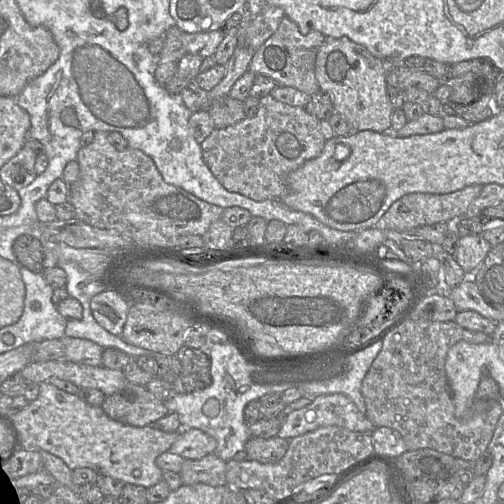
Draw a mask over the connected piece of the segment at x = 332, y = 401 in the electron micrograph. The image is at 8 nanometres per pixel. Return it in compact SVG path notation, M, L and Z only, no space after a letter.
M333 393L317 396L307 406L288 414L278 436L290 440L323 426L340 426L364 433L375 429L349 397Z

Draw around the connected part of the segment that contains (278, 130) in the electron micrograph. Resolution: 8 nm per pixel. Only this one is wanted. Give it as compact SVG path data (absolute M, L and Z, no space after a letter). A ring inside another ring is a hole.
M272 95L259 99L257 113L226 128L215 128L201 143L205 163L218 181L231 192L239 193L256 201L279 199L286 189L288 175L306 161L320 155L326 139L320 129L320 120L305 108L290 106L275 100Z

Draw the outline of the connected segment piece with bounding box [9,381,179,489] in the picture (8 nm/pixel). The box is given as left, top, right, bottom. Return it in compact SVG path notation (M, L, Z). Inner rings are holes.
M42 382L39 387L37 399L30 402L9 421L19 451L44 450L62 459L71 470L90 468L98 474L110 476L125 484L140 485L147 489L163 479L163 471L157 466L156 459L160 454L170 450L179 432L164 432L154 425L143 427L127 425L111 419L102 406L90 405L77 395L69 394L49 382Z

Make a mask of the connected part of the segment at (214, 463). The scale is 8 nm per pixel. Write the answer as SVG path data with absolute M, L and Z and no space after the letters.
M215 453L197 459L185 459L179 475L184 485L204 483L210 486L226 485L226 464Z

